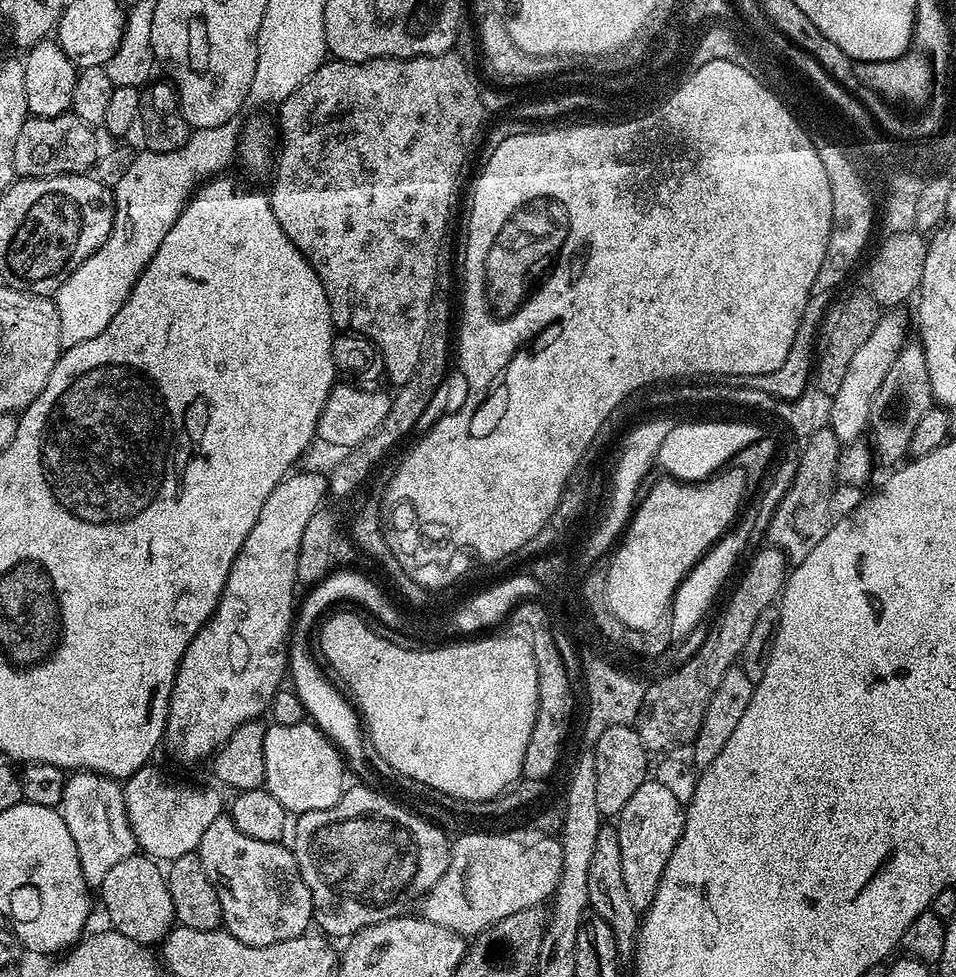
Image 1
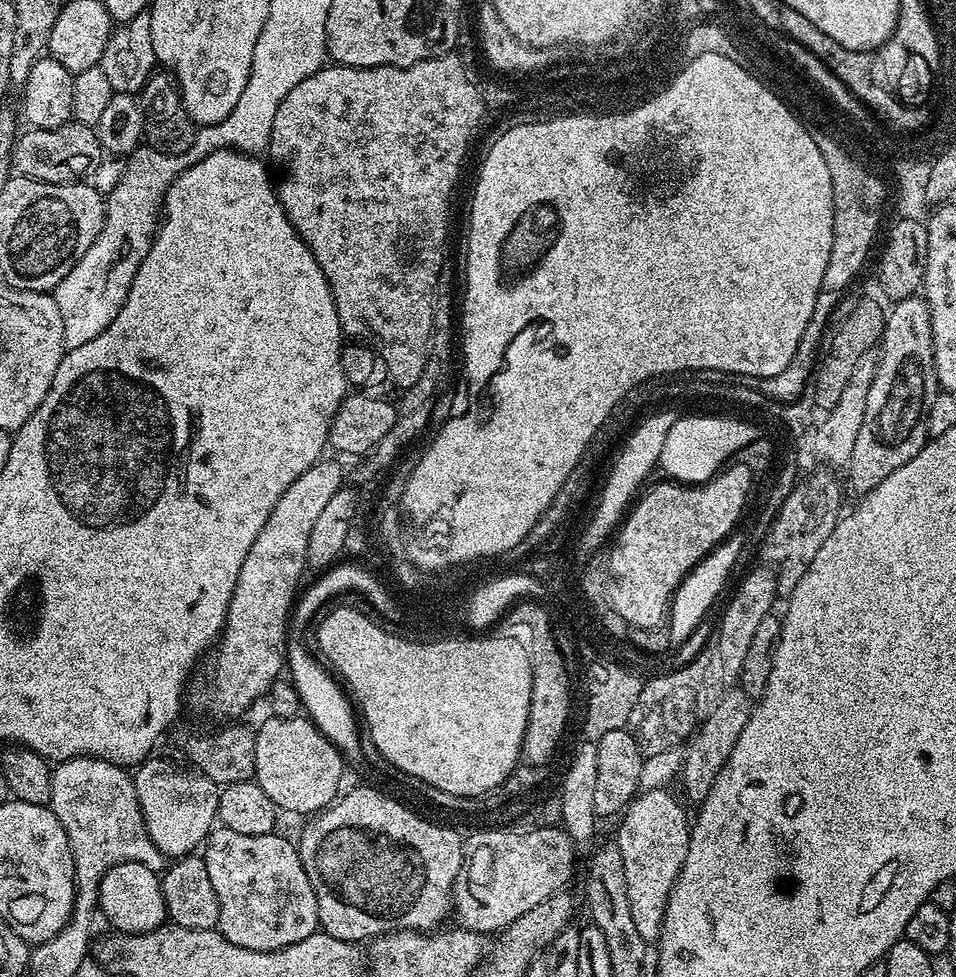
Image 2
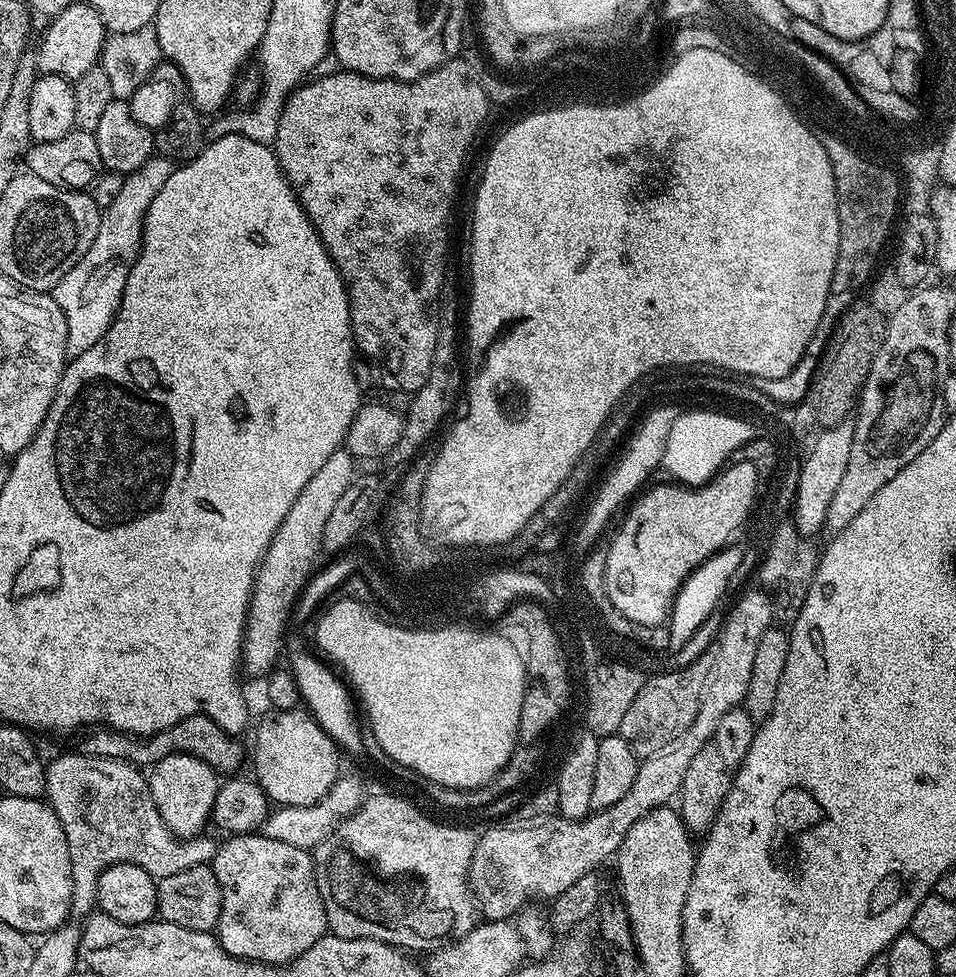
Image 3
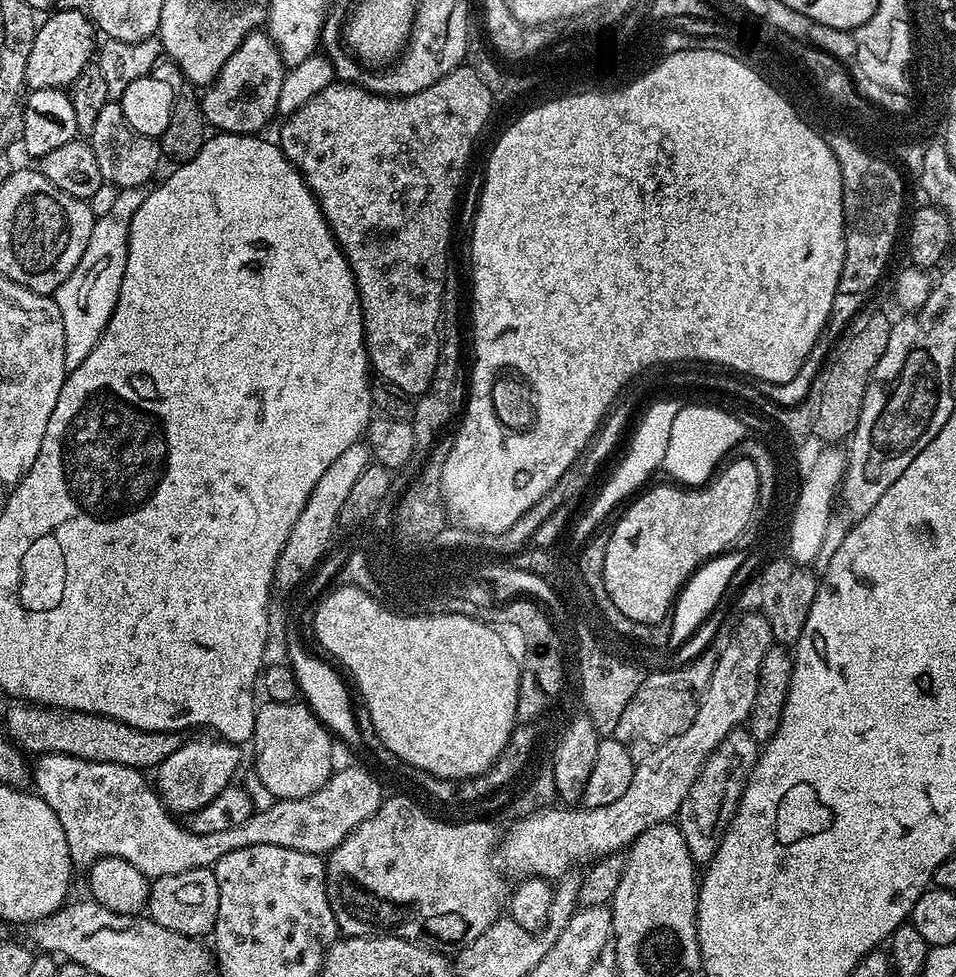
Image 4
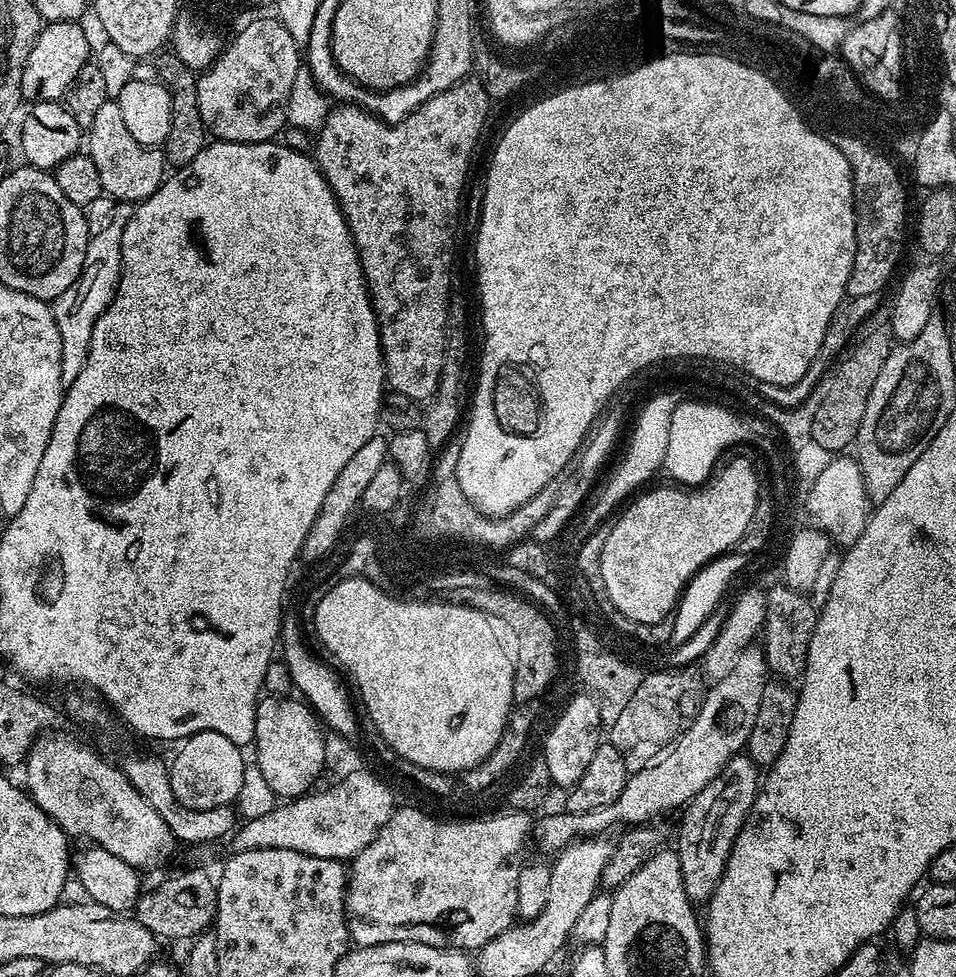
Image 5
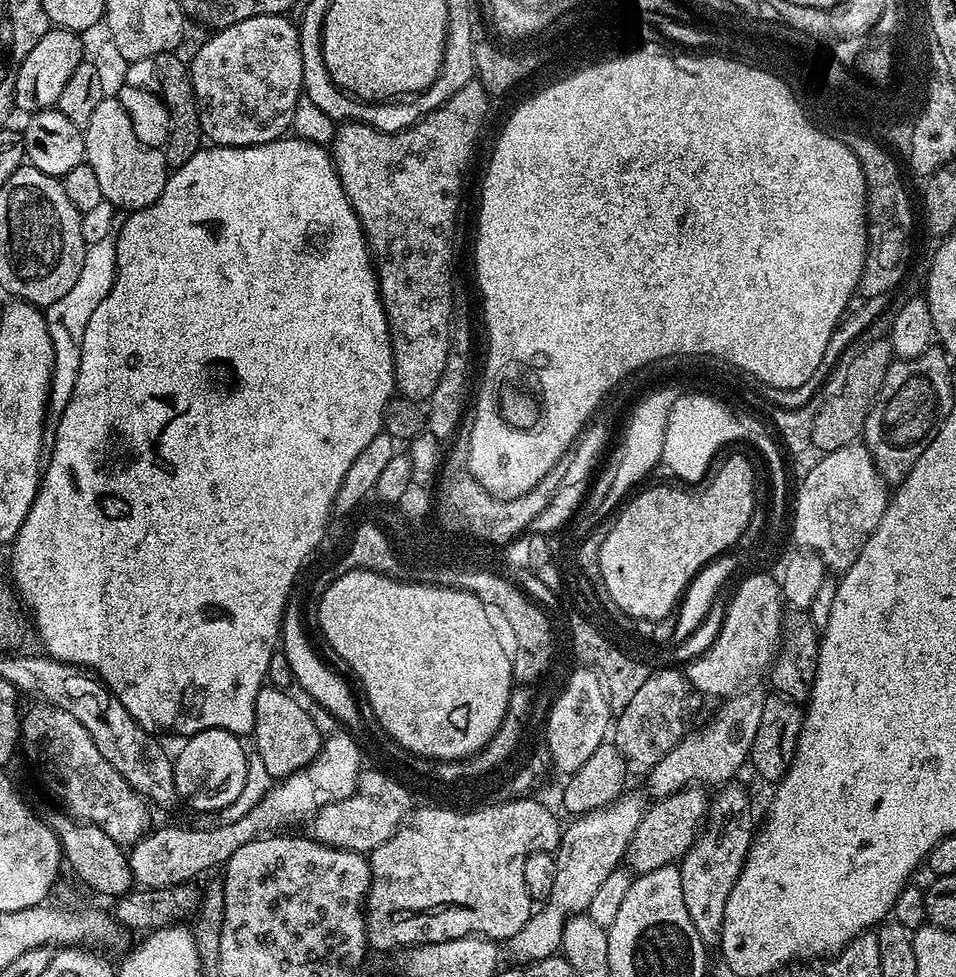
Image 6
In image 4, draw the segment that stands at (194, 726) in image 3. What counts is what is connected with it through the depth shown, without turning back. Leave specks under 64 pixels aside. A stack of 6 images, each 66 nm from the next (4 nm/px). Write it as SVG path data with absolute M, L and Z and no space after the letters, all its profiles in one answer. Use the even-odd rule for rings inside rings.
M31 702L9 704L12 705L4 712L2 726L7 730L8 737L28 754L57 752L79 760L123 764L125 768L155 770L163 760L170 758L170 754L174 754L174 750L178 750L182 743L179 732L138 730L126 722L118 722L109 716L99 716L89 712L65 712Z

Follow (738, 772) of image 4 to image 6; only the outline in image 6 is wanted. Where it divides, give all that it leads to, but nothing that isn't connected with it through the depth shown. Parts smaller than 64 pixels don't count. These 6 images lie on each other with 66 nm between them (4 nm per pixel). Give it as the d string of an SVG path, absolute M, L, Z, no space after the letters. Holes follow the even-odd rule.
M736 782L721 787L717 792L720 793L711 797L704 826L692 844L692 849L678 862L682 878L682 898L690 913L690 922L694 922L694 930L698 930L698 938L702 938L706 946L719 945L726 898L730 896L730 890L748 856L748 847L754 839L747 794Z

